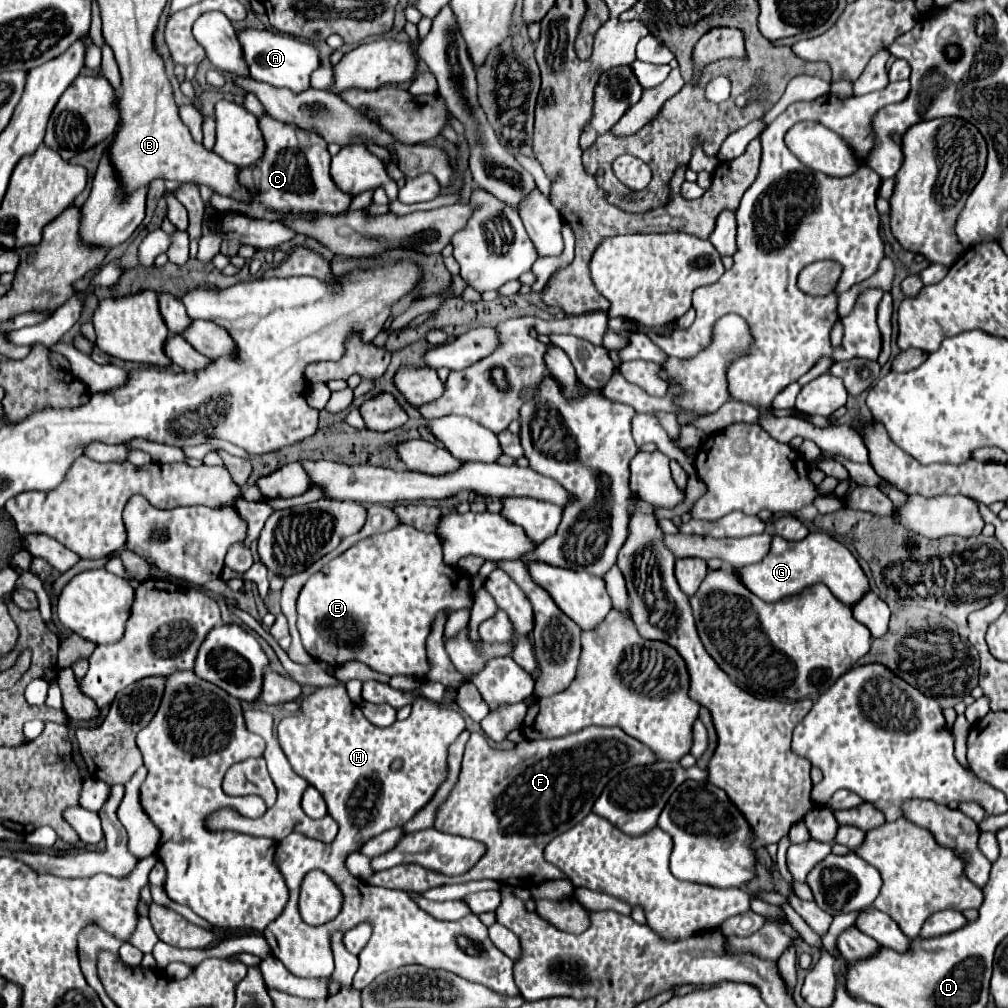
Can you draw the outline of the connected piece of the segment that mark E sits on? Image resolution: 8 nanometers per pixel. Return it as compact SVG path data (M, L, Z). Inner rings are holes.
M401 523L391 531L371 535L359 541L357 545L347 549L339 559L327 563L305 583L297 599L297 629L301 633L305 651L315 661L323 661L331 667L339 667L345 661L361 661L373 671L379 671L389 677L407 675L415 679L427 679L429 661L425 641L431 633L431 625L437 619L437 613L441 611L449 615L459 609L471 609L471 589L473 585L467 577L467 571L463 569L459 587L459 569L443 563L443 553L433 533L423 533L411 525Z

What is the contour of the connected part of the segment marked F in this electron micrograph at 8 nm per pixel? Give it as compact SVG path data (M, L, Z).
M591 727L559 739L525 739L511 751L497 751L489 747L481 733L471 733L465 745L459 779L443 805L439 805L433 827L437 831L443 829L443 833L483 841L485 855L475 863L475 867L457 877L407 863L377 871L367 879L367 883L423 893L433 887L475 879L493 879L523 889L531 889L549 879L563 879L565 873L543 859L545 845L591 813L595 799L611 777L627 767L655 761L657 757L647 749L647 745L627 737L621 729Z

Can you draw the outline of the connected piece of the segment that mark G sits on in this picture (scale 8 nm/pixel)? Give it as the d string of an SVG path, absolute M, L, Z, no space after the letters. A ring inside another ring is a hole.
M809 533L801 541L785 541L781 537L773 537L767 557L763 557L759 563L737 569L737 577L747 589L751 589L751 593L767 603L797 595L809 585L823 583L839 601L851 607L855 601L859 601L859 595L869 589L867 577L853 553L843 543L831 539L827 533Z

